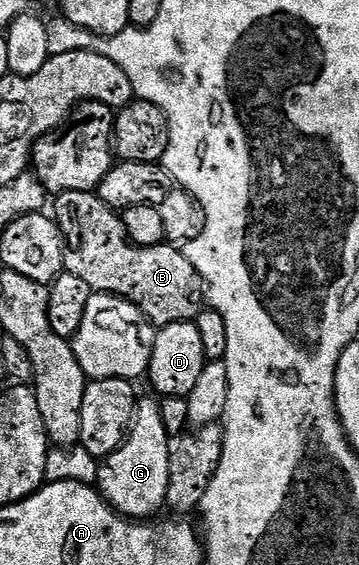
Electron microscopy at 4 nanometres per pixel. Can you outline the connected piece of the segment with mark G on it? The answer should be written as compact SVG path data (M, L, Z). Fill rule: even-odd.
M137 399L136 413L124 445L103 457L95 483L104 501L121 516L137 522L147 521L167 505L166 490L170 486L170 450L166 426L162 426L160 400Z

